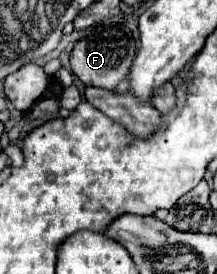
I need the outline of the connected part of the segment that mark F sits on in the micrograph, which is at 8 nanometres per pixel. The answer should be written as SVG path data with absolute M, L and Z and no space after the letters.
M98 23L90 27L80 41L76 41L70 53L70 65L74 75L78 75L78 79L84 85L94 85L112 91L128 75L134 55L136 55L134 37L128 27L124 27L122 23Z

